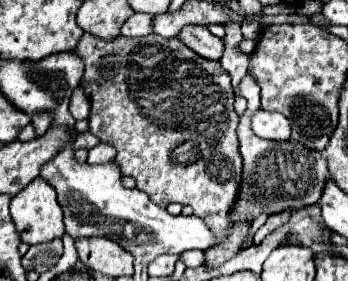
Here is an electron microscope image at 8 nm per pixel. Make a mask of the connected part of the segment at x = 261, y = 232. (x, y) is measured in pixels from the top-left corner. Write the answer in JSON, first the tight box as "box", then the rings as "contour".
{"box":[254,211,290,245],"contour":[[[282,211],[282,213],[278,213],[278,215],[268,217],[268,221],[256,231],[256,235],[254,235],[254,243],[256,243],[256,245],[262,243],[262,239],[264,239],[268,233],[272,233],[276,227],[284,225],[288,219],[290,219],[290,213],[288,213],[288,211]]]}

